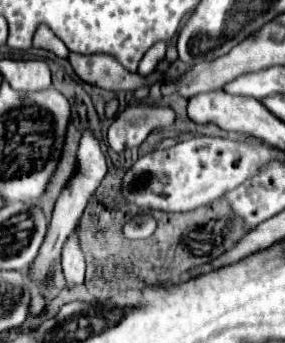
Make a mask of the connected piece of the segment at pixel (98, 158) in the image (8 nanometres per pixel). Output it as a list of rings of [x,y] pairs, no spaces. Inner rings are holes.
[[[84,132],[82,140],[80,140],[80,148],[78,148],[78,166],[76,166],[76,176],[72,176],[72,180],[68,182],[66,190],[60,194],[60,198],[56,200],[56,206],[54,206],[54,214],[52,214],[52,222],[50,222],[50,228],[48,228],[48,234],[46,234],[46,240],[40,248],[40,256],[34,260],[32,268],[30,268],[30,276],[36,278],[36,280],[44,280],[50,264],[60,256],[60,250],[66,242],[66,238],[74,232],[76,228],[76,222],[80,220],[90,196],[94,194],[94,190],[98,188],[98,184],[102,182],[106,174],[106,158],[100,150],[100,144],[98,140],[94,138],[92,132]]]

